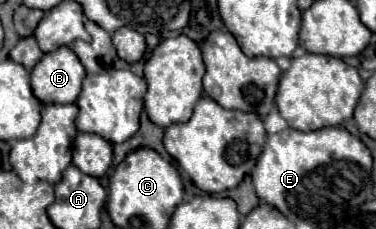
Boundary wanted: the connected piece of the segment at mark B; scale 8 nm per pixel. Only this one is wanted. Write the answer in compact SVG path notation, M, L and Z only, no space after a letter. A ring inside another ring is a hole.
M62 46L42 56L30 72L30 86L42 104L72 104L78 98L82 80L86 76L78 56Z

